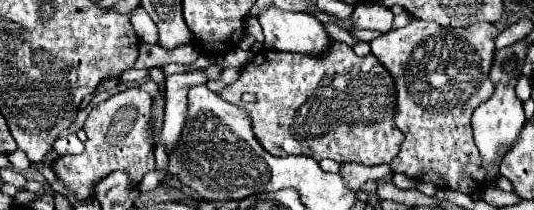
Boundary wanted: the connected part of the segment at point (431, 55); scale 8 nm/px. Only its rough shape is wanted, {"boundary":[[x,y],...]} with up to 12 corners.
{"boundary":[[412,18],[370,42],[404,132],[392,172],[484,186],[474,108],[498,30]]}

